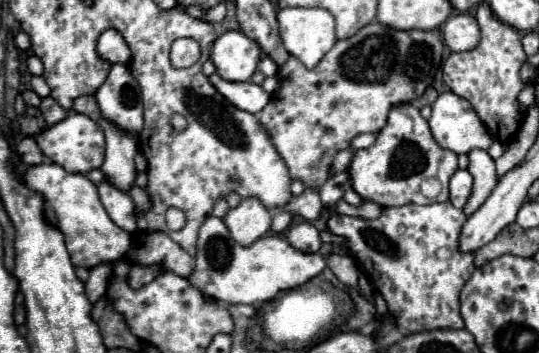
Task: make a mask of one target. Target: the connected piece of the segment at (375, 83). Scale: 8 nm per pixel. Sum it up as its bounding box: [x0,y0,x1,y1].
[258,21,444,191]

